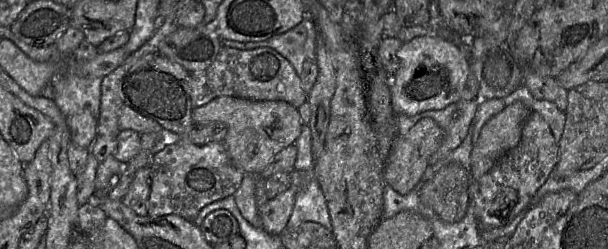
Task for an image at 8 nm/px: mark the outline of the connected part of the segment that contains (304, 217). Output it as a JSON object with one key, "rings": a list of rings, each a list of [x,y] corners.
{"rings":[[[312,178],[307,187],[297,192],[286,228],[296,228],[305,221],[316,222],[332,230],[327,203],[316,178]]]}

